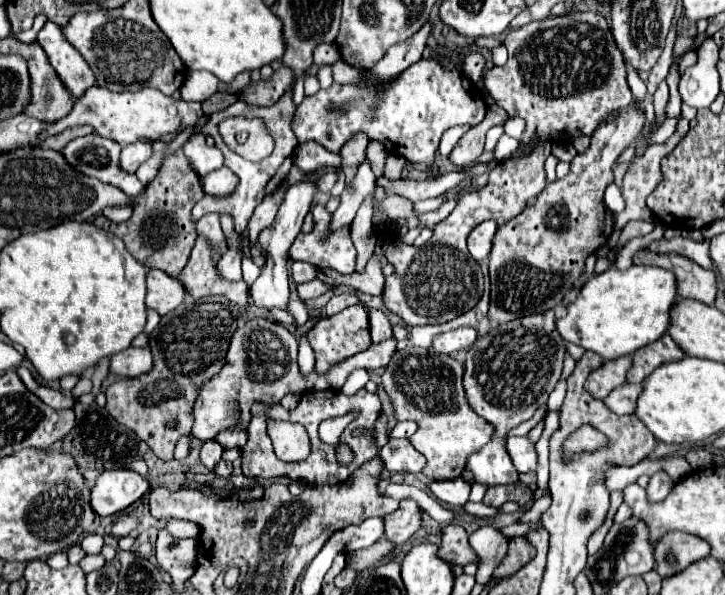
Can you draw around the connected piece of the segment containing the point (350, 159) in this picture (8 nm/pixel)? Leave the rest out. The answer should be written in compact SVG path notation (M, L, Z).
M363 132L353 134L341 148L341 170L347 176L347 186L353 182L355 174L357 174L357 166L365 160L365 150L367 150L369 138Z

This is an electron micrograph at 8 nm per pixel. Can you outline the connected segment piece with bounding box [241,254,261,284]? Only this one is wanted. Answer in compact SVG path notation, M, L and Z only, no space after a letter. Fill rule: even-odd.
M243 254L243 280L247 282L247 284L253 284L255 282L255 278L259 276L259 272L261 272L261 268L259 266L255 266L251 260L249 260L249 256L247 254Z

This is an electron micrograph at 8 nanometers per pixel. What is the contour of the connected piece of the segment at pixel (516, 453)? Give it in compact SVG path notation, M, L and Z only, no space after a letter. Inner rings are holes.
M521 436L521 438L509 438L507 440L507 452L517 468L517 472L529 472L529 470L535 470L535 464L537 464L537 452L535 452L535 446L527 440L527 436Z

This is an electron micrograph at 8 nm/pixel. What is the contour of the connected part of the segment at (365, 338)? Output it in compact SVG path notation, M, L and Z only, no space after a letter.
M349 306L341 310L335 316L323 317L315 325L313 330L309 330L307 340L311 348L315 350L315 372L317 374L327 374L335 364L351 358L357 352L363 352L371 346L371 336L369 336L369 318L367 318L367 308L363 306Z

